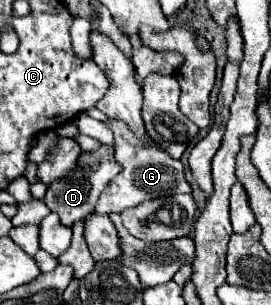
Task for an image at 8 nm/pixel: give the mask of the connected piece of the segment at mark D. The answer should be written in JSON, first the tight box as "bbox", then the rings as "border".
{"bbox":[44,145,122,225],"border":[[[102,145],[102,147],[98,147],[92,153],[82,151],[80,157],[78,157],[76,167],[70,169],[68,175],[64,175],[62,179],[56,179],[52,185],[48,185],[44,203],[50,207],[50,211],[54,211],[54,213],[60,215],[62,223],[72,225],[74,221],[84,219],[84,217],[88,217],[94,211],[100,193],[114,179],[114,175],[118,175],[120,171],[122,171],[122,167],[114,159],[114,147]]]}

